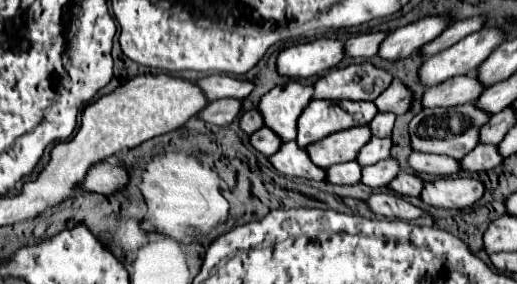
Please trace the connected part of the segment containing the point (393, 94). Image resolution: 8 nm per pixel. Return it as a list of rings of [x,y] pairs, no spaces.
[[[393,79],[393,83],[373,103],[381,113],[391,111],[395,115],[405,115],[411,109],[413,95],[411,89],[401,79]]]

